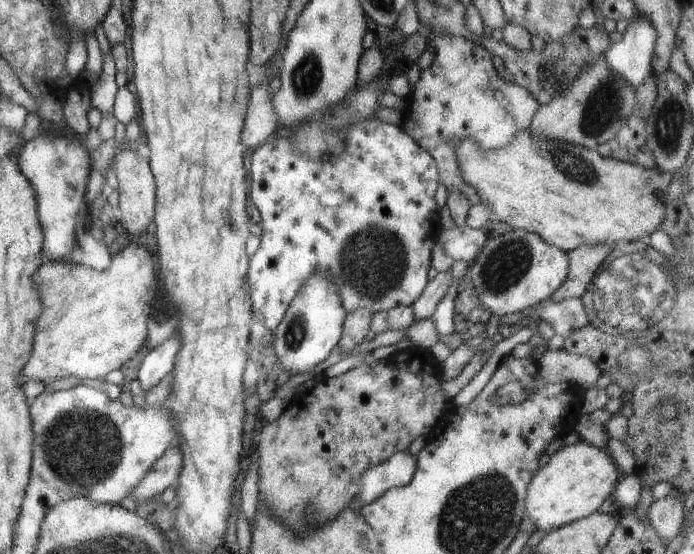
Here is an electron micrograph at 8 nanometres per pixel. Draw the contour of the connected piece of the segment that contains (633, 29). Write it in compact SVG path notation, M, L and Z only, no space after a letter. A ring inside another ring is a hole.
M642 14L637 15L629 24L622 40L611 43L603 56L606 56L604 60L612 72L637 87L645 84L654 74L652 57L658 32L650 18Z

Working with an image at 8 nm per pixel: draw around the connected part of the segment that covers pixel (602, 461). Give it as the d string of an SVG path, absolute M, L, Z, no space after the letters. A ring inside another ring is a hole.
M584 440L566 443L555 452L546 466L538 468L526 491L526 514L541 530L557 529L571 522L588 518L597 512L604 500L610 498L620 482L622 473L608 450Z

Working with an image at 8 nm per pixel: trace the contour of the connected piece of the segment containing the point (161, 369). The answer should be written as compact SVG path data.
M172 336L170 340L166 340L164 344L160 344L158 348L154 348L144 356L138 370L138 382L142 390L150 390L158 382L162 382L162 378L174 368L174 358L178 348L180 348L180 340L178 336Z

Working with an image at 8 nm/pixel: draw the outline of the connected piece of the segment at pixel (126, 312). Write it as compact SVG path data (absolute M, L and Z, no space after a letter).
M130 244L112 258L112 264L106 272L86 270L78 264L62 262L44 262L32 276L42 302L42 312L36 324L36 336L32 346L32 356L22 368L22 376L28 376L38 382L51 383L66 376L78 379L97 378L104 381L113 370L118 370L130 358L136 356L146 338L146 320L150 312L150 300L154 296L154 264L150 252L142 246Z

